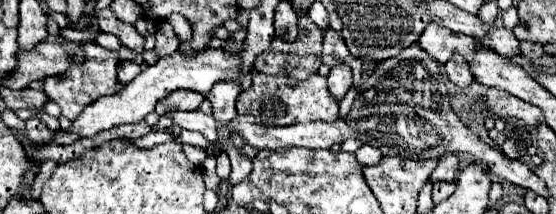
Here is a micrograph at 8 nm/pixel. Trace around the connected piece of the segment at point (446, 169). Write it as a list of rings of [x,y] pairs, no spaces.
[[[445,154],[441,156],[437,168],[433,170],[433,182],[439,182],[439,180],[453,180],[455,174],[459,170],[459,158],[455,154]]]

